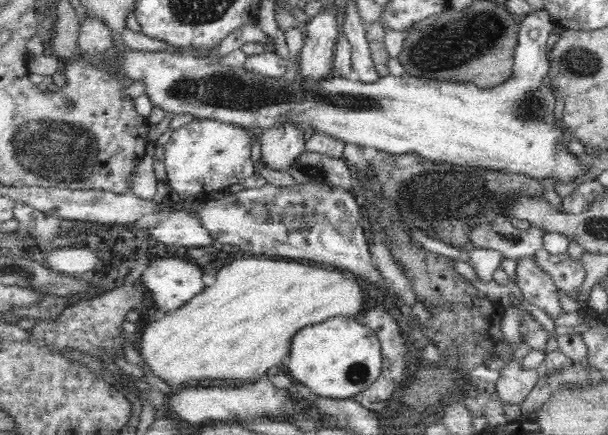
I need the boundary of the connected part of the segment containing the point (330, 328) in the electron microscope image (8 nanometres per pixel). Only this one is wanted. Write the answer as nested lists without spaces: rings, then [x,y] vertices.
[[[337,316],[331,317],[326,321],[321,321],[320,323],[314,325],[307,325],[302,329],[298,329],[298,331],[296,331],[296,333],[292,335],[292,339],[290,339],[289,355],[287,356],[282,366],[283,370],[291,378],[292,381],[298,381],[304,384],[304,386],[306,386],[307,389],[310,389],[312,391],[312,394],[326,399],[350,399],[353,398],[355,395],[364,392],[366,389],[368,389],[368,387],[371,387],[378,380],[378,377],[380,377],[381,375],[382,367],[383,358],[381,343],[378,339],[378,336],[372,333],[372,329],[360,323],[354,317],[343,317],[339,319]]]

